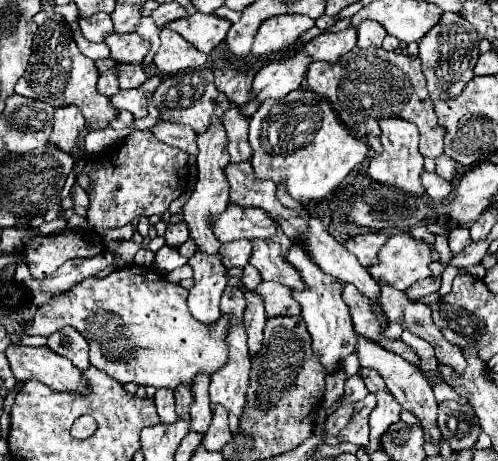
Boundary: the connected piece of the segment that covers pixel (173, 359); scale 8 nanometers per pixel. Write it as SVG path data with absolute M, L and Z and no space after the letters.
M130 265L112 271L106 277L86 277L66 293L54 295L46 305L40 305L34 317L26 323L26 335L48 337L68 323L78 329L90 343L90 365L106 371L118 383L134 381L136 385L154 385L156 389L176 389L180 383L190 385L196 373L210 375L220 369L228 351L228 347L224 345L224 317L220 317L220 323L212 325L212 329L208 329L208 325L200 325L200 321L190 315L186 297L188 291L178 283L166 281L160 273L148 267Z

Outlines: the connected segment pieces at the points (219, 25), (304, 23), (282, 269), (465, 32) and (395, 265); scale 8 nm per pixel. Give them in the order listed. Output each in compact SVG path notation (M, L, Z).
M196 13L196 15L192 15L192 17L186 17L186 19L180 19L180 21L174 21L174 23L168 25L168 27L172 27L172 31L180 33L186 41L190 41L198 51L202 51L202 53L210 53L220 41L226 39L226 33L228 33L228 29L230 29L230 21L220 19L220 17L216 17L216 15L200 15L200 13Z
M274 15L262 21L258 27L252 53L268 55L280 49L290 49L298 43L298 35L314 27L314 19L308 15Z
M276 229L276 233L268 239L252 239L250 243L250 263L262 273L264 281L278 281L294 289L300 289L300 285L304 285L296 269L292 269L292 265L288 265L288 261L284 261L282 257L292 245L292 241L282 233L282 229Z
M444 13L444 17L440 19L440 25L436 25L436 29L428 31L420 39L418 57L422 61L422 71L428 81L426 89L432 101L446 101L462 93L466 83L474 77L474 65L480 57L478 41L480 41L478 33L458 13Z
M410 233L388 239L380 251L380 263L368 271L376 281L388 281L396 289L408 289L412 283L430 277L432 245L416 241Z

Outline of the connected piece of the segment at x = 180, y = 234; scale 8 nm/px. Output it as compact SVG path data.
M170 223L168 229L166 229L164 239L166 239L168 247L176 249L176 247L180 247L188 239L188 227L184 223Z

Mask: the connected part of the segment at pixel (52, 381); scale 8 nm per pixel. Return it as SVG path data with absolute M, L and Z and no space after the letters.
M8 345L4 351L10 369L18 381L42 381L56 391L84 393L86 383L82 371L78 371L68 359L56 355L48 347Z

